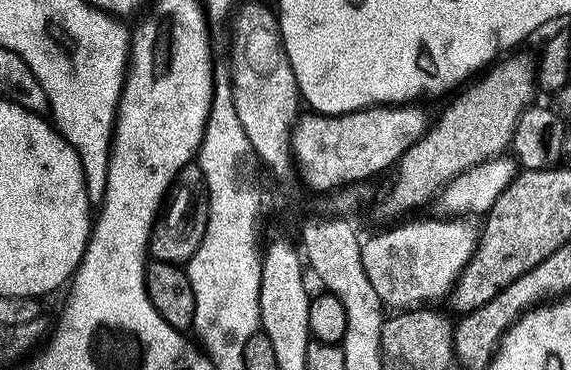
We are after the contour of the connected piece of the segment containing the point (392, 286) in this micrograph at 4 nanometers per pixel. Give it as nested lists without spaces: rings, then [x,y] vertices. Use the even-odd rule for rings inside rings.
[[[439,216],[434,217],[435,218],[429,219],[428,222],[413,222],[409,226],[399,226],[396,230],[387,230],[384,234],[379,234],[376,238],[371,238],[369,240],[367,238],[366,241],[362,243],[365,272],[368,273],[369,281],[373,284],[374,291],[380,296],[384,307],[391,309],[392,306],[393,309],[391,310],[395,312],[413,311],[416,308],[426,307],[428,304],[435,304],[431,302],[437,301],[438,298],[446,299],[459,282],[459,277],[465,272],[465,268],[473,260],[475,250],[479,247],[480,227],[478,225],[475,227],[473,224],[475,222],[472,221],[470,217],[448,217],[446,220]]]

